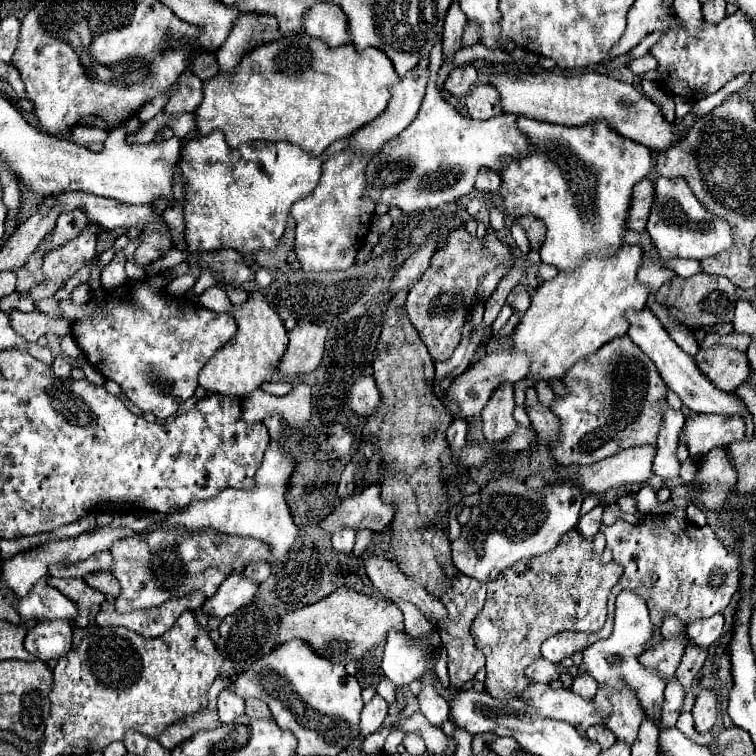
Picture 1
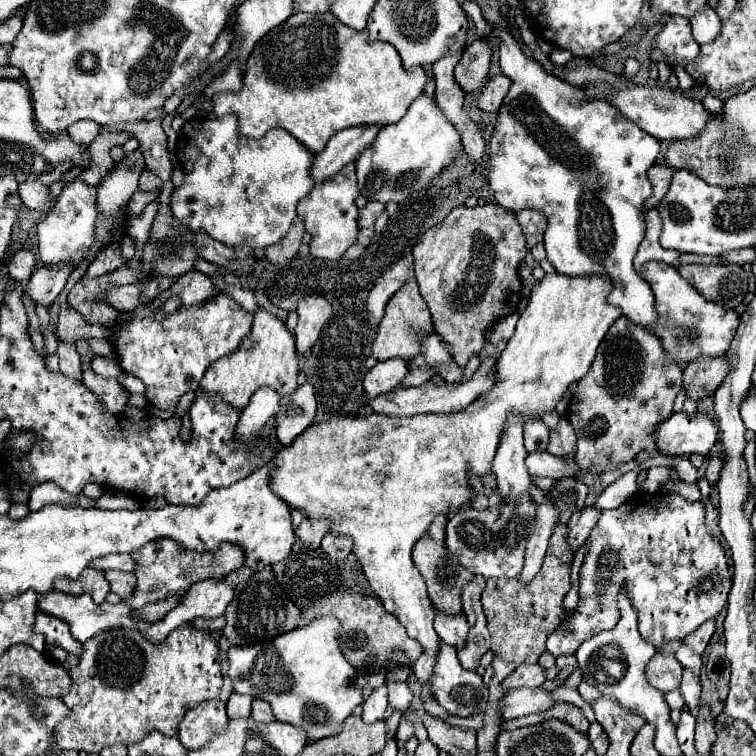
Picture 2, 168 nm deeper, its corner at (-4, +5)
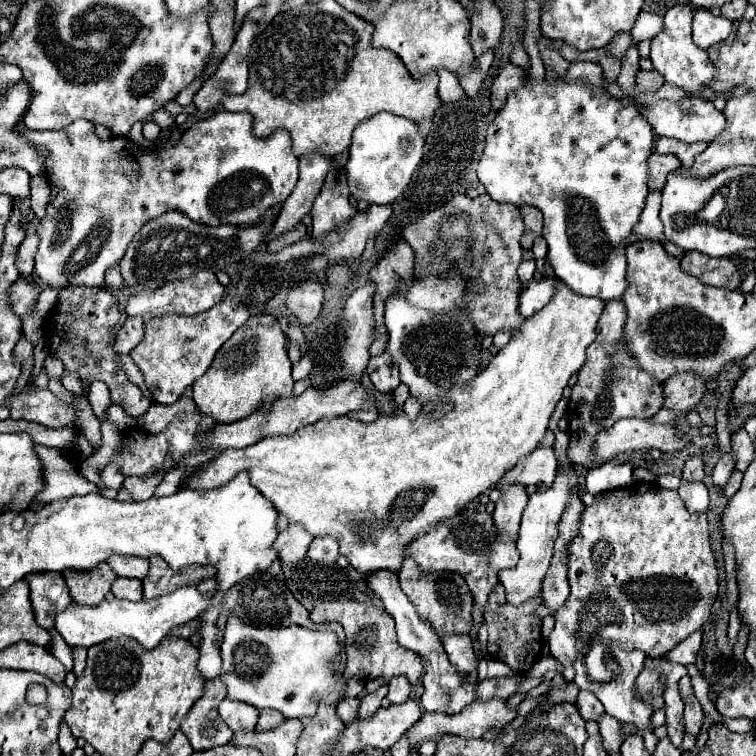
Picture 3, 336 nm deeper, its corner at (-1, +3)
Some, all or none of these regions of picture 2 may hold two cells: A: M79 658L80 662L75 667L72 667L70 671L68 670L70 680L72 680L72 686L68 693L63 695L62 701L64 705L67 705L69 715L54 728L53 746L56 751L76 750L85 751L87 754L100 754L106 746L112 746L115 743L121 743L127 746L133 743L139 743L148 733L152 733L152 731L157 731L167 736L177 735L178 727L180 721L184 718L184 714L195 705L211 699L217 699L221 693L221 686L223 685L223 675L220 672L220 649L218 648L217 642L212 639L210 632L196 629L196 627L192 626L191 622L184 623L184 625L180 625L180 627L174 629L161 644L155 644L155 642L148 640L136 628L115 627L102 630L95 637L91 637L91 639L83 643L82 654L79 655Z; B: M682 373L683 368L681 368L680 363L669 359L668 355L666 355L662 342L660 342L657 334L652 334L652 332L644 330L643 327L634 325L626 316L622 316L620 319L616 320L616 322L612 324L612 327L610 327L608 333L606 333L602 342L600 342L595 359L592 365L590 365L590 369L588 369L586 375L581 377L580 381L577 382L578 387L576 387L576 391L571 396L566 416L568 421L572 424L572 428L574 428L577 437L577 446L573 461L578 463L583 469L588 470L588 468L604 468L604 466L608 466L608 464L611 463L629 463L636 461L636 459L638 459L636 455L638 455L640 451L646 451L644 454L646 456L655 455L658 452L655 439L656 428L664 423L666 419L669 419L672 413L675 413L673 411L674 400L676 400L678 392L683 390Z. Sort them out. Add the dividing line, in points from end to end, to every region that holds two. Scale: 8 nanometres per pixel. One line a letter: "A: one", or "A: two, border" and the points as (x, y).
A: one
B: one

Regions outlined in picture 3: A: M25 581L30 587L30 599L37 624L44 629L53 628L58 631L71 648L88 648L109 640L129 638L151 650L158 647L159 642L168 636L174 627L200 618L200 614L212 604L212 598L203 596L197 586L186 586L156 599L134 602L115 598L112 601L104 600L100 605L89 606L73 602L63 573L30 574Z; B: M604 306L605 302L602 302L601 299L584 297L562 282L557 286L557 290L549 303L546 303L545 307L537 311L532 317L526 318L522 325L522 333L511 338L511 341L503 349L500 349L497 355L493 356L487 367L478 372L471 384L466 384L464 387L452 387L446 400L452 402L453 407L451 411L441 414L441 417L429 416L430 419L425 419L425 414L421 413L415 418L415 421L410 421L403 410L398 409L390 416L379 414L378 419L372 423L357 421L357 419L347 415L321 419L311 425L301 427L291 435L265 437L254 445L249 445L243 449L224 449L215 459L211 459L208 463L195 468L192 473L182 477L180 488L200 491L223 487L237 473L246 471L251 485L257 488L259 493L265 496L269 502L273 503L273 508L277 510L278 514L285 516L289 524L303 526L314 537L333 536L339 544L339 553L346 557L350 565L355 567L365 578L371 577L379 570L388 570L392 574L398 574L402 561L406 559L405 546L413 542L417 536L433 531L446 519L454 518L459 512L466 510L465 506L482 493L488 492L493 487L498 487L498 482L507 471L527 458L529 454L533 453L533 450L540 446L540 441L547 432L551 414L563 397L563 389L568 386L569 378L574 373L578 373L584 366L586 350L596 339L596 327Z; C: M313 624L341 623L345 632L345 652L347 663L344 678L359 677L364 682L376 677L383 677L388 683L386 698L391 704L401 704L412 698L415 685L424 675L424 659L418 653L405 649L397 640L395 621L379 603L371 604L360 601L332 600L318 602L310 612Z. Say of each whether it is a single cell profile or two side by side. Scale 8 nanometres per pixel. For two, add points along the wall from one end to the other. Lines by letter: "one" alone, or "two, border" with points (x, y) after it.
A: two, border (72, 601), (54, 617), (53, 628)
B: one
C: two, border (387, 681), (393, 676), (400, 674), (414, 685)

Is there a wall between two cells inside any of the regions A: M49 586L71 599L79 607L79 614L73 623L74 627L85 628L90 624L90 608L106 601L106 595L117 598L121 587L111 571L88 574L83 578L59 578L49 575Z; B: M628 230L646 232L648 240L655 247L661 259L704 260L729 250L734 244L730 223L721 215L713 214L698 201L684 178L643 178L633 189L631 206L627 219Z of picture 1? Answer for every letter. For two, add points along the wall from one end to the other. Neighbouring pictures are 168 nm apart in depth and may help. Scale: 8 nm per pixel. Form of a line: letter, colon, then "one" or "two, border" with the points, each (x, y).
A: two, border (82, 579), (94, 587), (105, 595)
B: two, border (653, 180), (654, 195), (644, 229), (646, 231)

